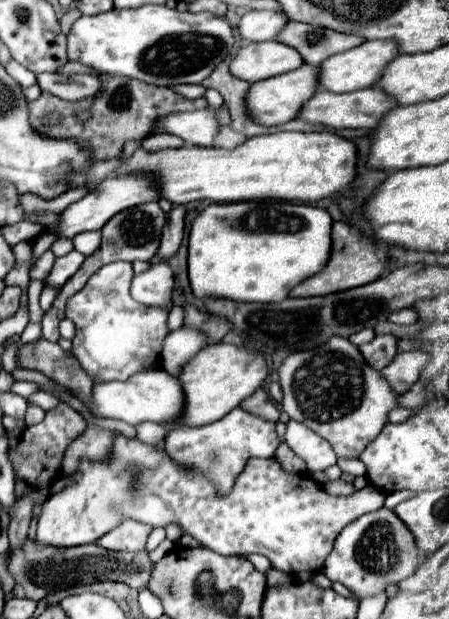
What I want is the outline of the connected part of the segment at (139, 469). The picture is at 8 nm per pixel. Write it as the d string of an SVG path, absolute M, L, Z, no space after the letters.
M115 434L111 462L81 462L81 468L73 474L73 484L47 498L37 524L35 542L39 546L55 548L91 544L107 534L107 530L115 528L119 524L119 518L135 518L151 526L167 526L175 522L183 528L185 534L197 538L201 546L211 548L223 556L245 556L255 552L269 558L273 568L289 574L297 574L301 570L319 572L327 554L333 550L333 542L339 532L359 516L379 510L383 506L383 500L385 492L373 484L353 492L351 496L331 496L311 478L311 474L287 474L273 458L251 458L243 474L235 480L231 494L227 498L219 498L219 494L215 494L215 486L211 486L211 482L207 482L203 474L181 470L181 466L175 466L171 458L167 458L167 454L163 454L163 450L157 450L155 446L143 444L137 438Z

